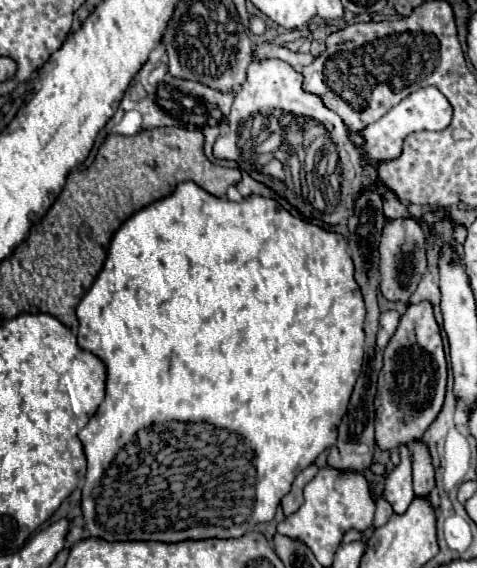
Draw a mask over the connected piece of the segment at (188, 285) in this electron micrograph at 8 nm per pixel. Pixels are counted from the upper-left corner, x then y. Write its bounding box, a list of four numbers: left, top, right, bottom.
[76,182,366,542]

